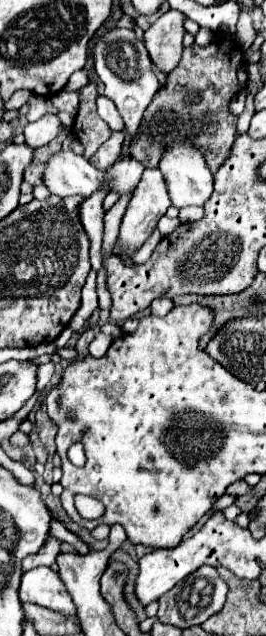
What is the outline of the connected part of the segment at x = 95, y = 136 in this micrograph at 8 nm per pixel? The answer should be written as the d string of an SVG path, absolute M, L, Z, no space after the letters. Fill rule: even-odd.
M88 83L86 87L80 89L80 107L72 125L74 137L84 145L86 159L90 159L98 151L98 147L110 139L108 125L96 113L96 97L98 97L96 83Z

